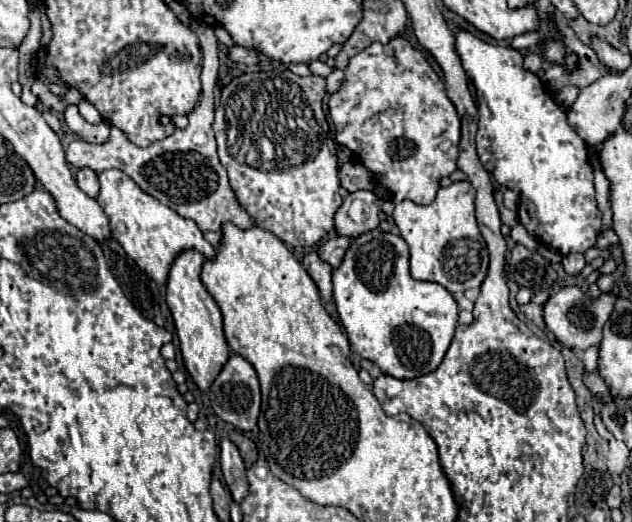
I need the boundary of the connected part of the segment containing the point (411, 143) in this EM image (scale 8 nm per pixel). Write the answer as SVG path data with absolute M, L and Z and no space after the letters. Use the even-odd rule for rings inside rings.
M396 37L386 45L372 43L366 51L354 55L350 65L344 69L340 89L330 95L328 111L336 129L336 141L346 145L374 175L374 179L392 191L394 201L410 199L418 205L430 205L440 189L440 179L450 177L458 169L460 119L456 109L428 59L420 51L412 49L404 37Z

